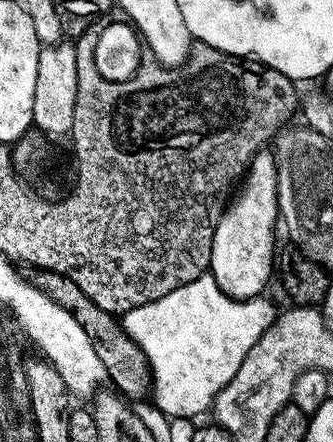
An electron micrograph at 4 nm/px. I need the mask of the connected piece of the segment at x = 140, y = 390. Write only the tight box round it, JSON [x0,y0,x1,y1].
[32,270,154,401]

